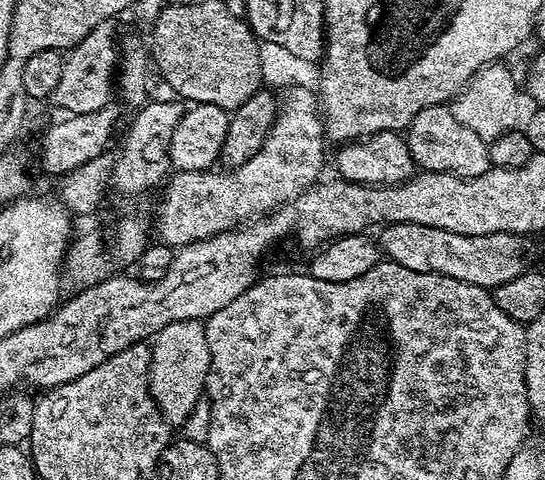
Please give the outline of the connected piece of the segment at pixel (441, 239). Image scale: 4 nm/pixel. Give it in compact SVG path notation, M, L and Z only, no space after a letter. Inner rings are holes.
M391 223L384 228L385 231L379 238L379 246L383 252L384 258L391 263L403 265L403 269L415 269L415 273L435 273L436 275L446 275L455 277L455 281L467 281L467 285L479 285L486 289L492 289L503 285L505 281L512 281L515 277L522 275L527 269L525 263L525 243L526 240L520 235L508 235L507 233L487 233L486 235L464 235L463 233L451 233L447 229L435 229L431 225L415 225L414 223Z

